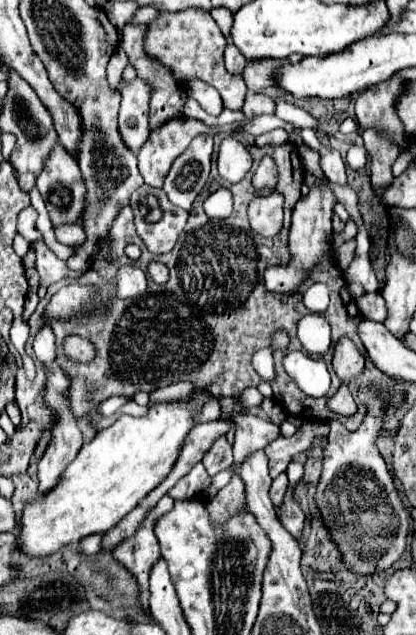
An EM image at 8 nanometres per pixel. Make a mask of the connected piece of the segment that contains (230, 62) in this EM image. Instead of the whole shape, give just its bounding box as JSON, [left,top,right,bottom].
[225,45,245,75]

